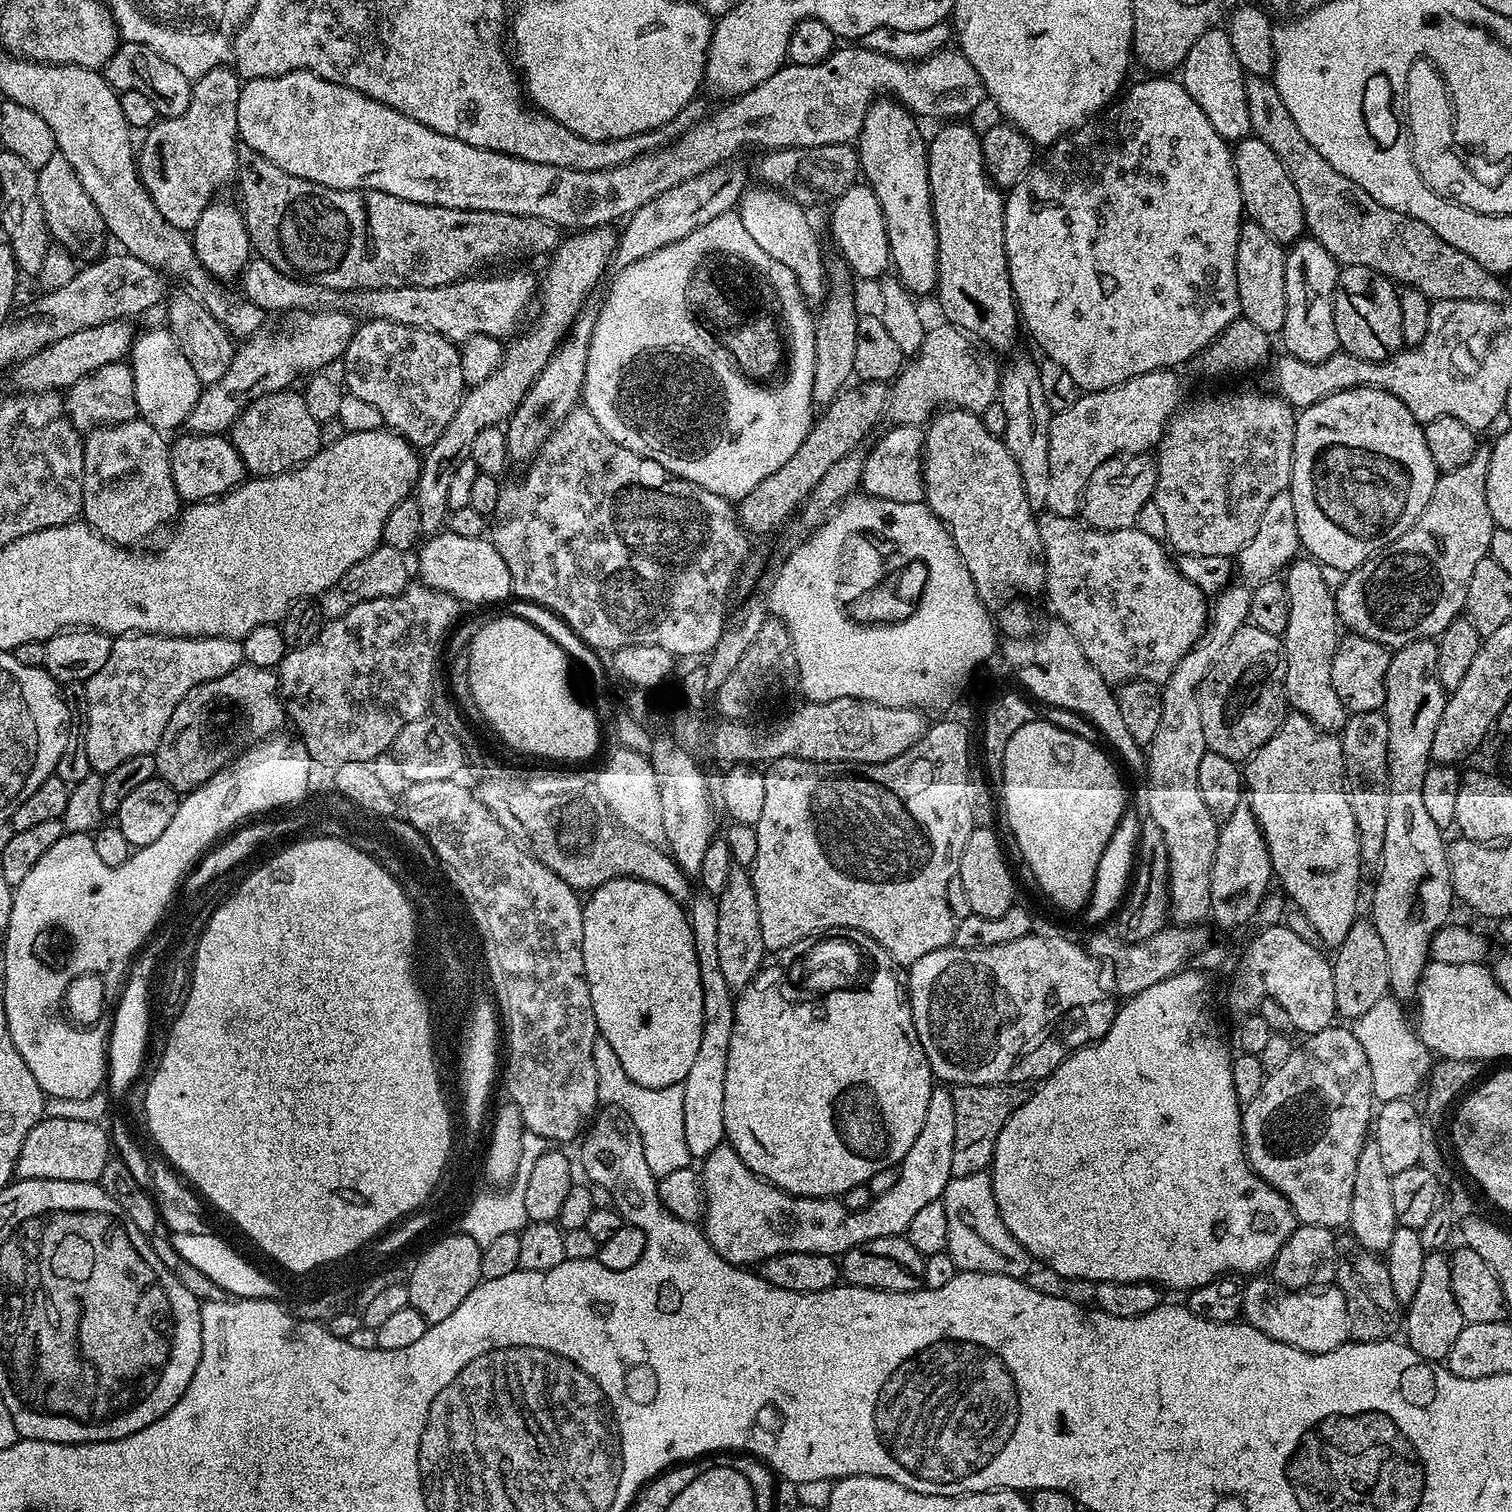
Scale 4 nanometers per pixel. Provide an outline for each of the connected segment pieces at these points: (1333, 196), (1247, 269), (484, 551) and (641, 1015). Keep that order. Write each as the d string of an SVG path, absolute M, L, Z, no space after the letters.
M1248 76L1244 85L1246 86L1246 110L1250 110L1251 135L1258 137L1262 142L1266 142L1266 146L1270 146L1270 150L1274 150L1274 154L1278 154L1279 160L1282 161L1282 166L1286 166L1286 174L1290 174L1290 182L1294 182L1294 190L1298 190L1298 198L1302 198L1304 222L1311 239L1318 241L1322 246L1326 246L1329 254L1336 259L1337 265L1369 267L1371 270L1376 270L1378 274L1388 277L1389 280L1397 285L1416 288L1433 302L1437 300L1473 300L1474 302L1502 304L1509 299L1508 288L1500 281L1503 279L1497 273L1486 271L1482 265L1474 262L1474 258L1470 258L1470 254L1462 254L1462 250L1458 250L1458 246L1450 246L1450 242L1442 242L1442 238L1438 238L1438 234L1434 234L1434 230L1430 226L1426 226L1426 222L1418 222L1418 218L1407 216L1398 210L1382 206L1382 202L1376 202L1370 194L1366 194L1366 190L1362 186L1358 186L1350 178L1346 178L1346 174L1338 174L1338 170L1334 170L1334 166L1330 166L1330 162L1326 162L1326 158L1322 158L1322 154L1318 154L1318 150L1314 150L1314 146L1310 146L1310 142L1306 142L1305 136L1302 134L1302 130L1298 130L1298 125L1295 124L1294 118L1290 118L1290 110L1286 110L1286 102L1282 102L1282 94L1278 94L1276 85L1272 83L1269 77Z
M1251 222L1240 225L1236 273L1238 274L1238 298L1240 316L1254 322L1258 330L1269 334L1283 333L1286 322L1286 266L1285 245L1279 244L1262 226Z
M441 530L425 539L419 545L419 552L420 557L414 560L414 568L420 571L422 583L436 592L450 594L461 605L496 604L512 596L510 570L506 562L502 562L502 554L498 554L491 539L462 538L462 534Z
M611 880L600 888L591 889L589 900L583 901L582 907L582 962L584 973L588 979L590 990L590 1002L594 1006L594 1018L596 1019L596 1031L599 1036L610 1042L614 1054L618 1054L618 1062L622 1062L622 1070L638 1086L647 1088L665 1088L675 1084L683 1084L686 1074L690 1074L690 1066L698 1055L698 1046L702 1043L702 982L698 970L698 958L694 950L694 938L692 927L688 925L688 914L685 905L675 900L670 894L666 894L658 886L654 886L645 880Z

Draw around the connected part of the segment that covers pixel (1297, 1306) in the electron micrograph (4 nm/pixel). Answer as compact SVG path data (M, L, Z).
M1252 1278L1249 1284L1243 1285L1244 1310L1243 1319L1253 1324L1262 1334L1274 1338L1278 1342L1286 1342L1286 1346L1294 1346L1303 1352L1335 1352L1337 1348L1349 1343L1348 1311L1346 1298L1342 1290L1335 1286L1325 1286L1319 1290L1289 1290L1280 1287L1271 1278Z

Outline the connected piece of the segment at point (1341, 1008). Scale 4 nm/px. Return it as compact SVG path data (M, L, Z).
M1357 919L1350 926L1350 934L1335 949L1336 960L1331 961L1334 974L1334 1002L1337 1013L1345 1016L1345 1021L1355 1022L1366 1014L1378 998L1389 995L1388 971L1386 970L1386 949L1378 930L1367 919Z

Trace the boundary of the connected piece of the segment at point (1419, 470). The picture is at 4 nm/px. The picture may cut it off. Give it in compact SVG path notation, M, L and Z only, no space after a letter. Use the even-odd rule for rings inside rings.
M1351 388L1338 394L1330 394L1330 398L1322 398L1322 402L1314 402L1314 406L1303 409L1296 418L1296 433L1294 434L1294 458L1292 459L1292 483L1290 491L1294 498L1294 510L1298 513L1298 538L1300 547L1311 559L1319 562L1325 569L1337 568L1340 574L1347 574L1362 566L1376 553L1382 551L1388 544L1393 544L1426 510L1426 502L1430 502L1430 494L1434 494L1438 469L1434 458L1430 458L1430 450L1426 447L1424 429L1420 421L1406 410L1394 394L1377 388Z

